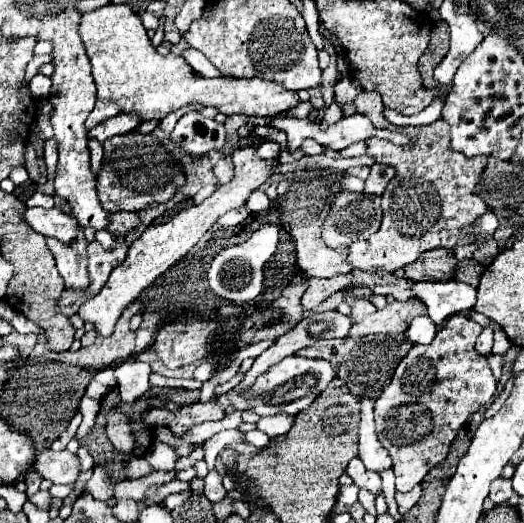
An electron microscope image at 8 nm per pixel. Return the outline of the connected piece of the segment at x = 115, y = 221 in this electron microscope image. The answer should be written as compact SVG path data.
M120 211L120 213L110 213L108 215L108 233L112 235L118 235L118 233L124 233L128 235L128 231L132 227L136 227L140 223L138 215L136 213L126 213L126 211Z

